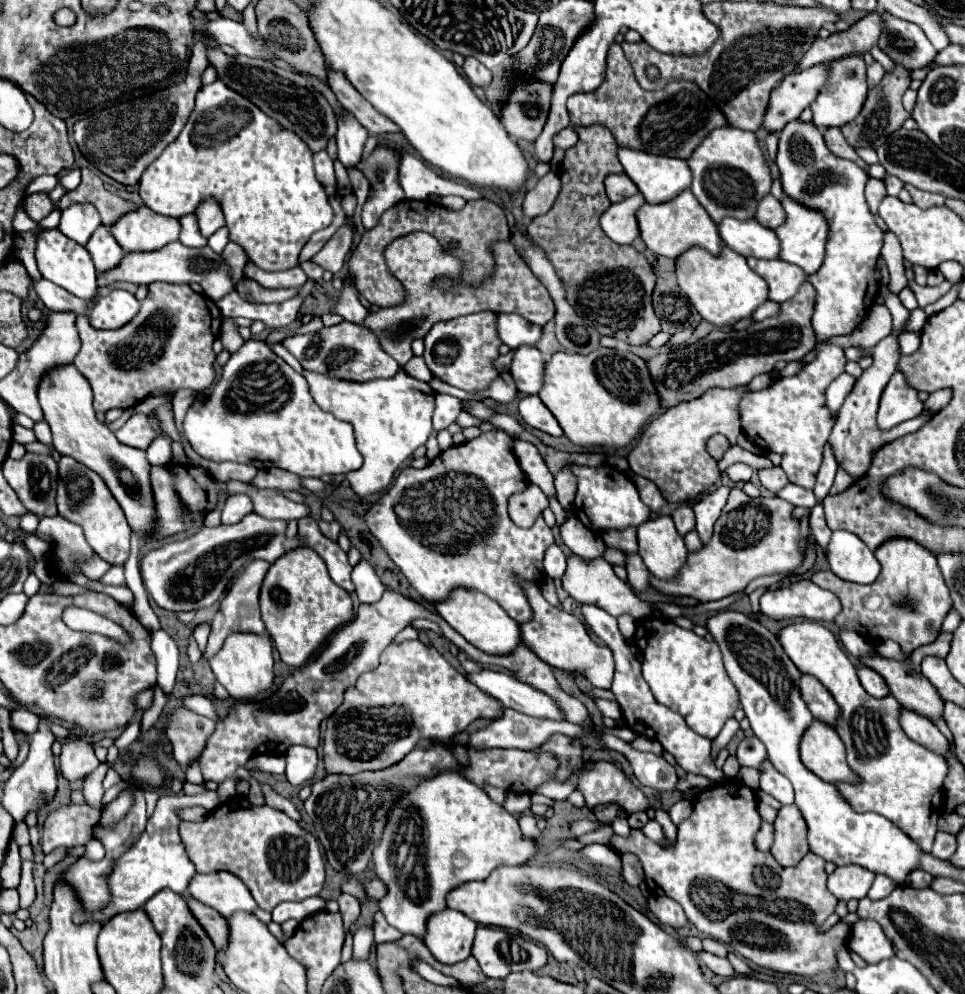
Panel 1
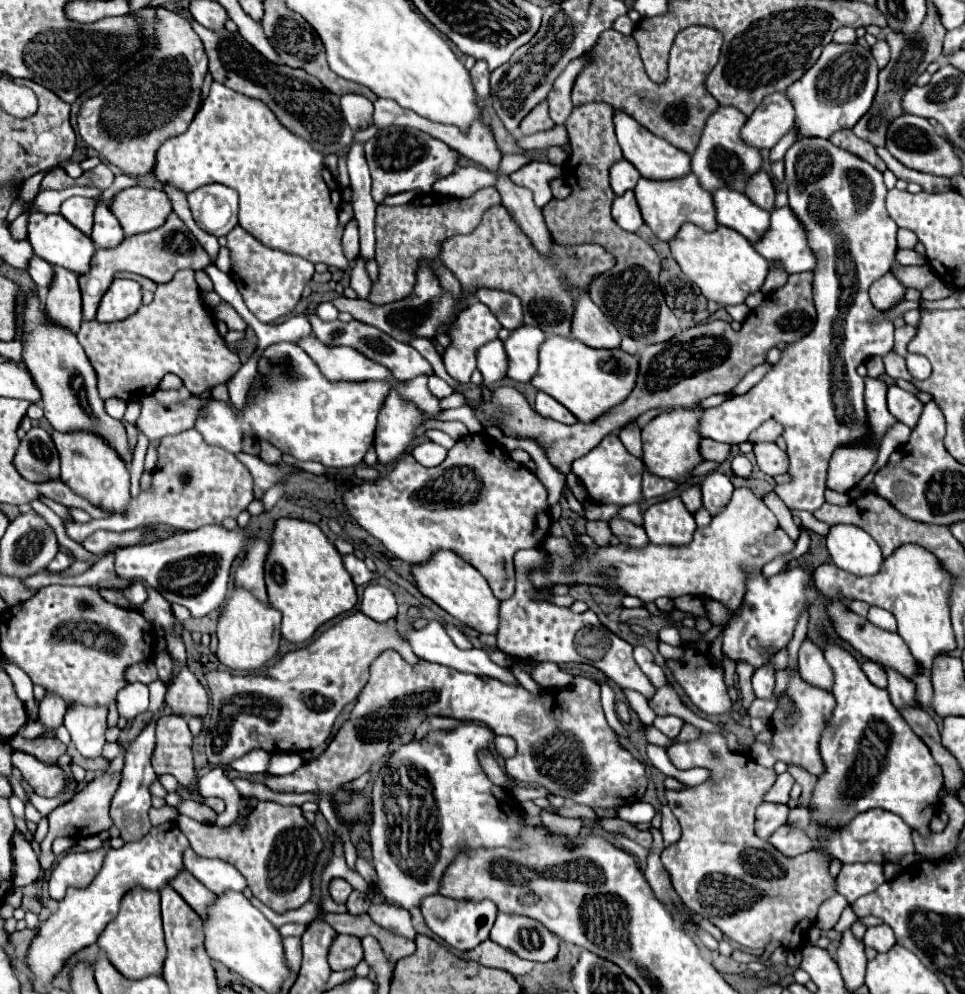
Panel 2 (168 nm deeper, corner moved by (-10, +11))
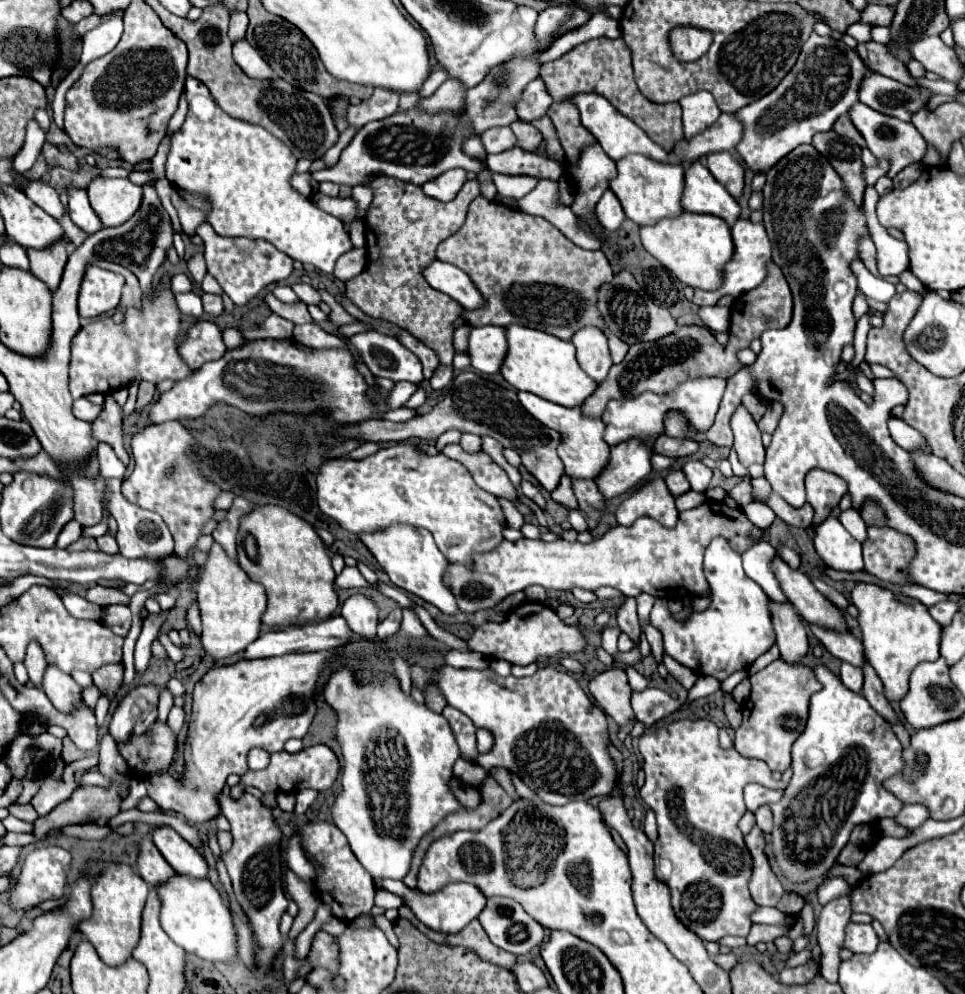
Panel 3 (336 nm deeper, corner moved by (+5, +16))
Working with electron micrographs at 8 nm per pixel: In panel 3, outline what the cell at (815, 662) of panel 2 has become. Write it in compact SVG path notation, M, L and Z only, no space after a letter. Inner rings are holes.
M771 602L771 612L773 612L773 628L777 634L777 646L781 650L781 658L787 664L801 664L809 648L801 616L795 612L791 604Z

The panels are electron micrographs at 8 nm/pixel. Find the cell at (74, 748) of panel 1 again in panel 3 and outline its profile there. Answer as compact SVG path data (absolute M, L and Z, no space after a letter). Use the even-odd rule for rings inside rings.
M47 666L41 688L51 704L65 714L75 712L75 706L83 702L83 688L69 674L61 672L55 666Z

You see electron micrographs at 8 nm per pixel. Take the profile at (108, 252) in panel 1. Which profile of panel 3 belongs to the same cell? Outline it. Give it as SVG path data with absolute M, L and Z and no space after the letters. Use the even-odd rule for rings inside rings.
M71 188L69 190L69 204L67 204L67 210L69 210L69 216L71 220L87 234L93 234L93 232L99 232L103 228L99 216L93 212L89 200L87 200L87 192L85 190L77 190L77 188Z

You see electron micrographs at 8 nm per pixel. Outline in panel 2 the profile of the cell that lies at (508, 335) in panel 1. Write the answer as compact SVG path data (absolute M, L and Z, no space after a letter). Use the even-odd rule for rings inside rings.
M476 289L474 297L494 313L504 329L512 331L522 325L522 305L520 299L516 299L512 293L496 289Z

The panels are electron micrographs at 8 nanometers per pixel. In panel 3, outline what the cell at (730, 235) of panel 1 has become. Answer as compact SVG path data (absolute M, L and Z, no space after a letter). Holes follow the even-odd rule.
M701 162L685 168L683 206L687 212L719 216L729 226L733 226L741 216L739 202L713 178L713 174Z

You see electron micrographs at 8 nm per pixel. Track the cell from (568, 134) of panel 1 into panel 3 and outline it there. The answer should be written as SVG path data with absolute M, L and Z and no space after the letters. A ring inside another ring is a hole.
M489 128L487 132L481 134L483 146L487 150L487 154L497 154L497 152L505 152L513 146L517 146L517 136L513 136L511 128Z

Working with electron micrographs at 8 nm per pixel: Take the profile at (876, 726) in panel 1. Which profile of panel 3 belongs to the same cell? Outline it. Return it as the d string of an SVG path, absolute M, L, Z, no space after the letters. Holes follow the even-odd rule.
M819 664L813 666L813 672L823 688L821 692L811 696L807 726L793 744L793 778L785 788L781 802L771 804L775 822L775 828L771 832L773 852L781 870L785 872L785 878L791 884L827 874L837 862L837 856L847 844L849 832L855 824L881 820L885 816L897 816L897 812L903 808L901 800L897 800L897 796L893 796L883 786L889 776L895 776L897 772L901 772L901 768L905 768L903 748L895 732L891 730L891 724L877 712L873 712L865 696L845 688L835 672Z

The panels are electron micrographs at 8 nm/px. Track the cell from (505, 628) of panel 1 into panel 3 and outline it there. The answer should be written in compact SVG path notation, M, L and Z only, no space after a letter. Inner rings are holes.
M391 526L385 532L375 532L375 534L361 534L359 536L363 544L371 550L371 554L377 558L377 562L383 566L391 582L425 602L437 606L443 614L457 616L461 610L457 608L457 598L453 596L453 590L447 588L445 582L445 572L449 568L449 560L441 554L437 548L433 536L425 528L413 528L413 526Z

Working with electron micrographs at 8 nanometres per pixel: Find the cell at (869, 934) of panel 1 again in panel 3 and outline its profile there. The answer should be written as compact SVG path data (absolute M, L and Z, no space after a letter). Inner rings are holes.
M849 924L847 926L847 936L845 936L845 948L851 952L865 952L871 954L875 952L879 944L879 936L873 930L871 924Z

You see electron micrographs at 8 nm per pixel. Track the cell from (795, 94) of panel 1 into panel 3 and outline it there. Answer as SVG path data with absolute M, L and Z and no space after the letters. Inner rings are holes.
M721 114L711 128L693 136L691 140L681 140L673 152L681 160L691 162L711 152L733 152L737 142L741 142L741 136L743 126L737 114Z

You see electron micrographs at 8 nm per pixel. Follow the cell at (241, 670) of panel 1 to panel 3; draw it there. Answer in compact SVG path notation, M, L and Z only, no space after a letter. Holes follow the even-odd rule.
M215 542L207 554L203 574L197 582L197 604L203 622L203 650L215 660L225 660L243 652L253 640L257 640L261 630L261 616L267 608L267 596L263 586L249 580L239 564L229 560L223 548Z

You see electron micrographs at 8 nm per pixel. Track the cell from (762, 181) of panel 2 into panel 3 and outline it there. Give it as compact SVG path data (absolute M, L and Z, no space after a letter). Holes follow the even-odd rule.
M729 152L707 154L707 168L715 176L715 180L721 182L727 188L727 192L731 192L735 198L743 194L745 166L739 158L735 158Z

